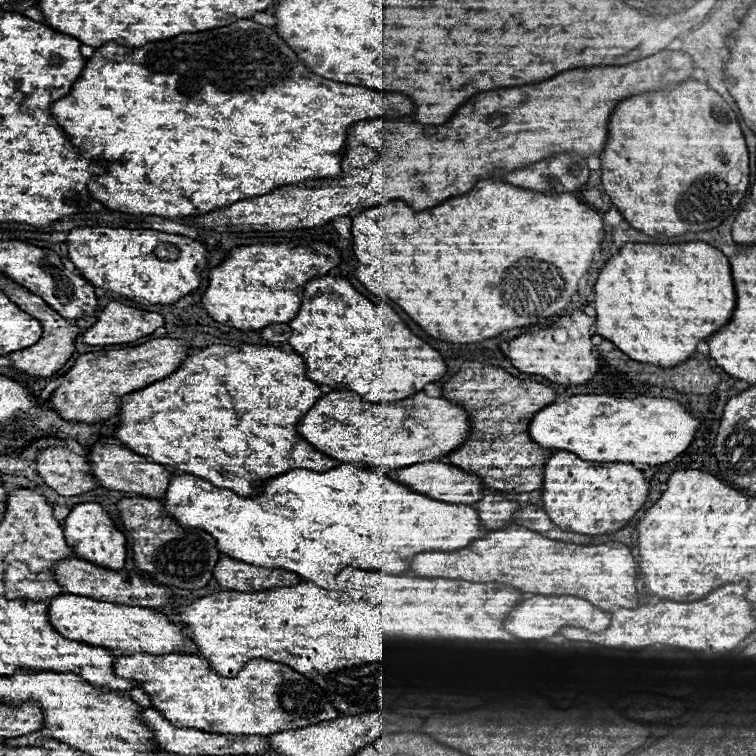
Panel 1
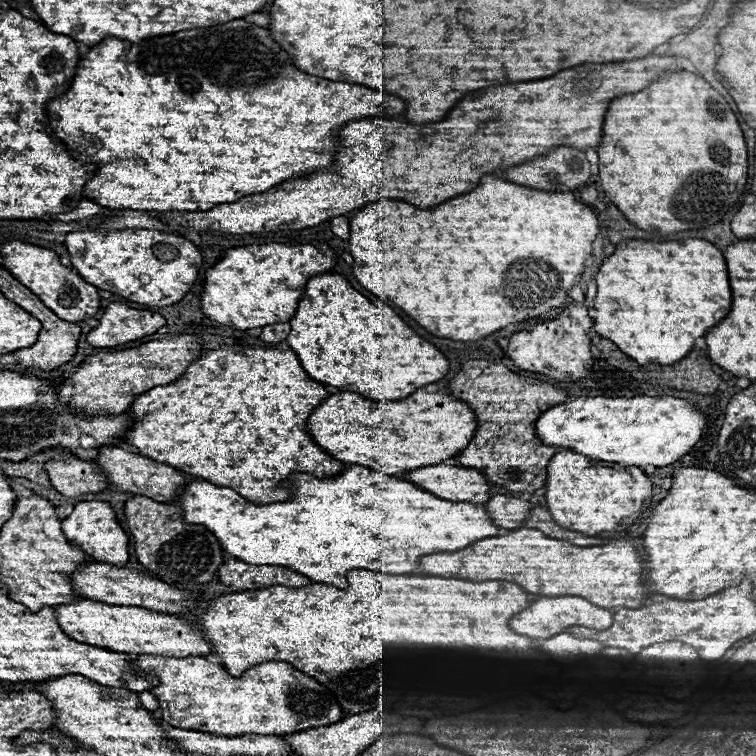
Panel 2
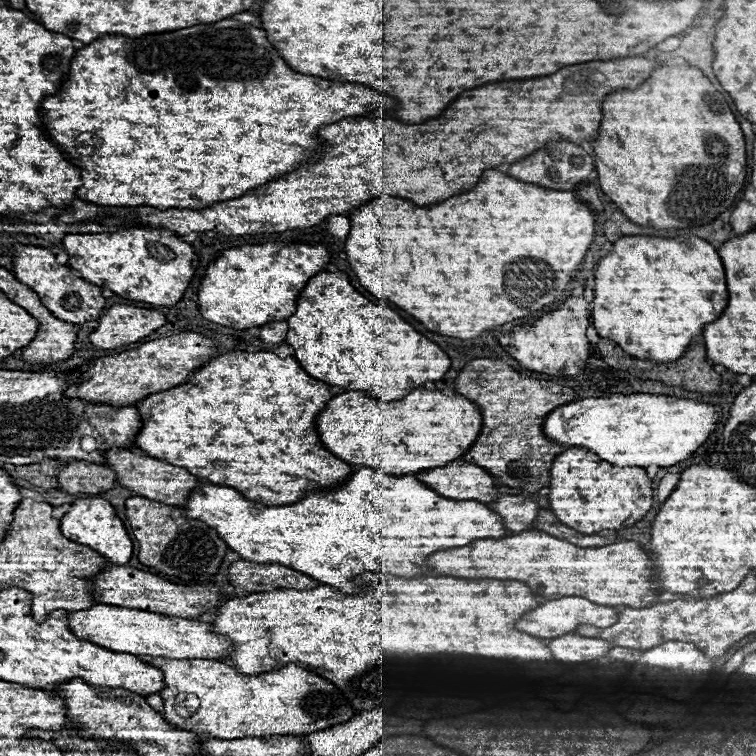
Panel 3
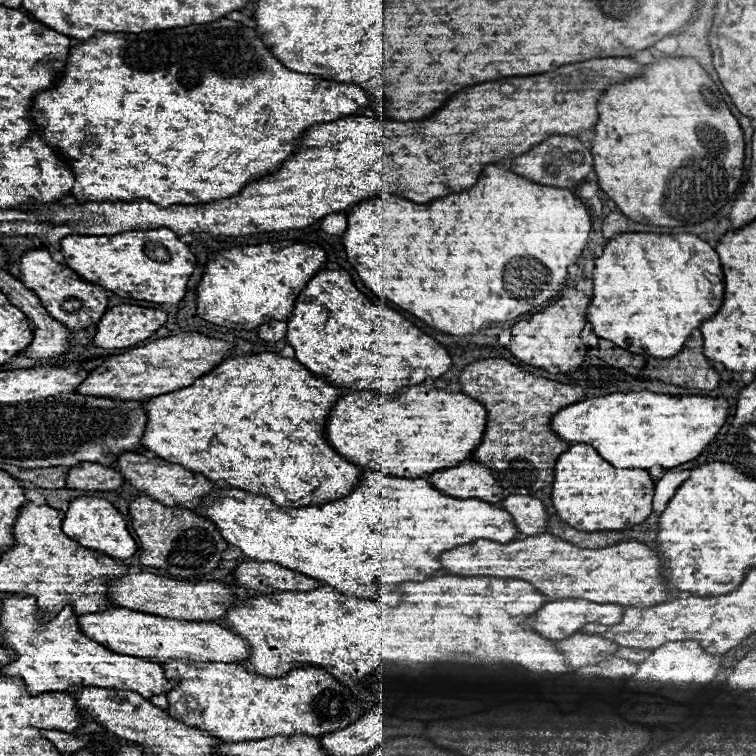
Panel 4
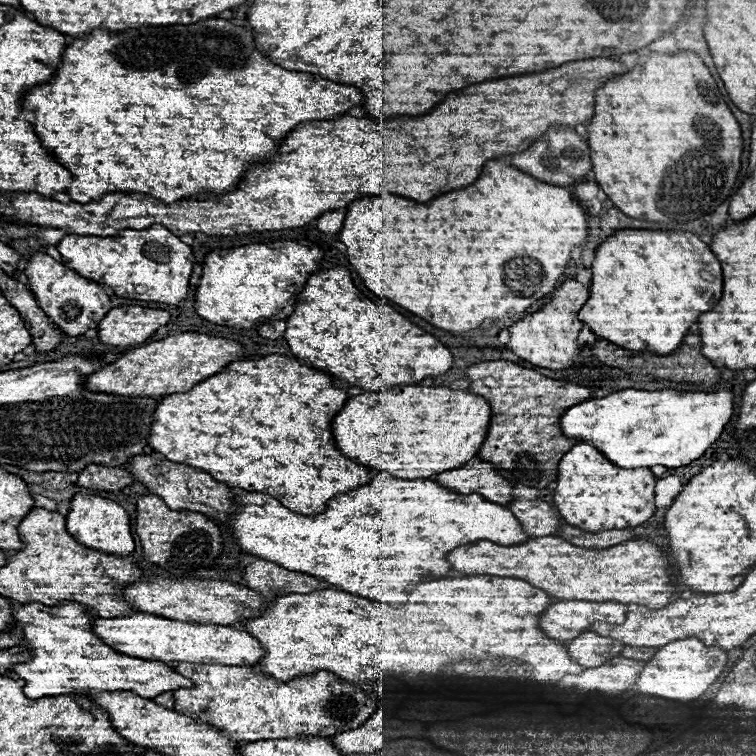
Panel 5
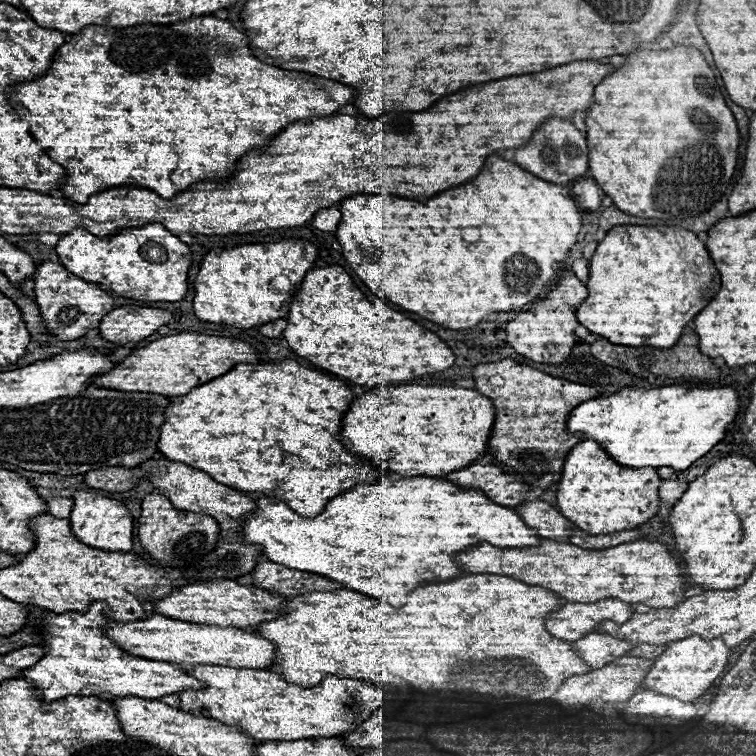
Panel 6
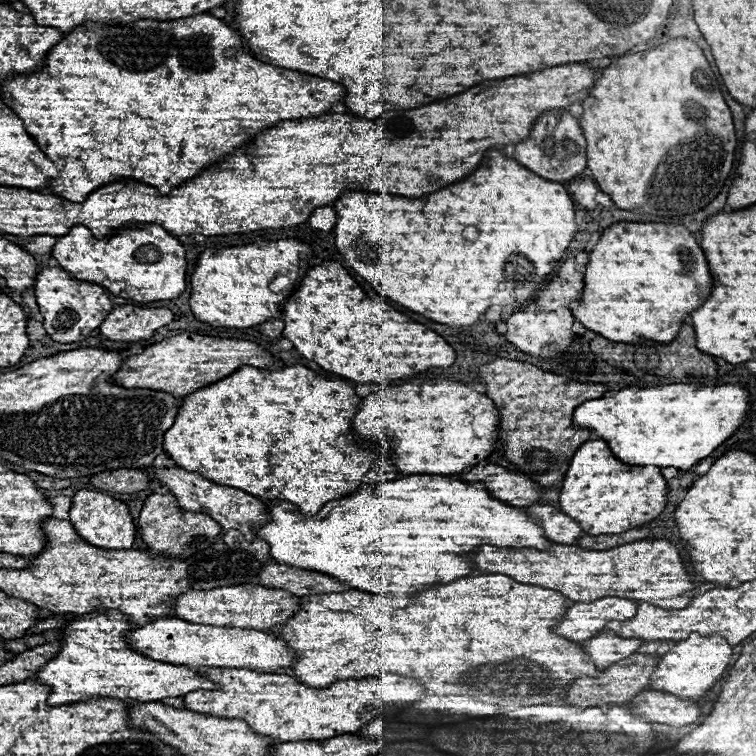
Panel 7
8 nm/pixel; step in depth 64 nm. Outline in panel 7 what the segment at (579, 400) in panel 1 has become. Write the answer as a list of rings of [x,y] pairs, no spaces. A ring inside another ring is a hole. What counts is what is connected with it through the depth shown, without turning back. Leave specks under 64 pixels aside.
[[[740,384],[624,388],[610,398],[586,400],[574,410],[572,422],[578,428],[588,428],[592,438],[604,440],[624,464],[690,470],[738,430],[748,416],[748,402],[748,392]]]

